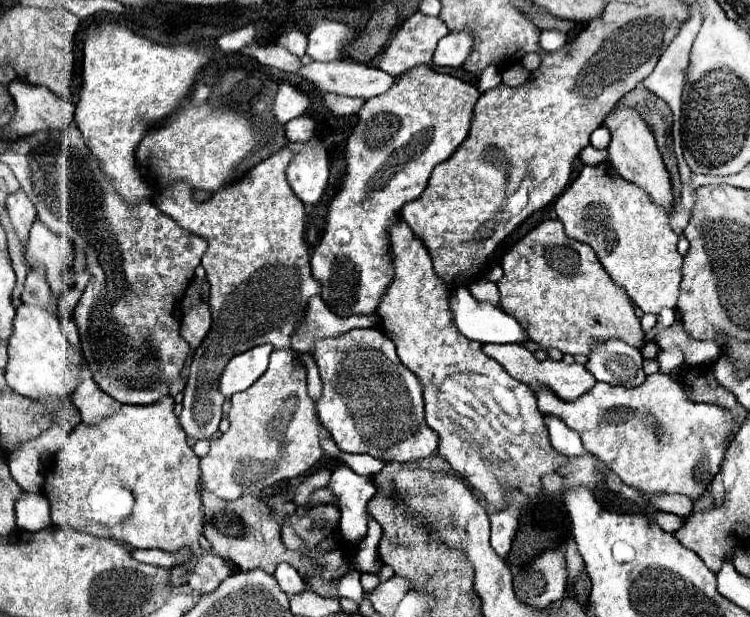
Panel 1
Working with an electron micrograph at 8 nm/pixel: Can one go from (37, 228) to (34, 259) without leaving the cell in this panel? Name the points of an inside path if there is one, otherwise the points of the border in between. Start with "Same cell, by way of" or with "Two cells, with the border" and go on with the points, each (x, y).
Same cell, by way of (35, 244)

